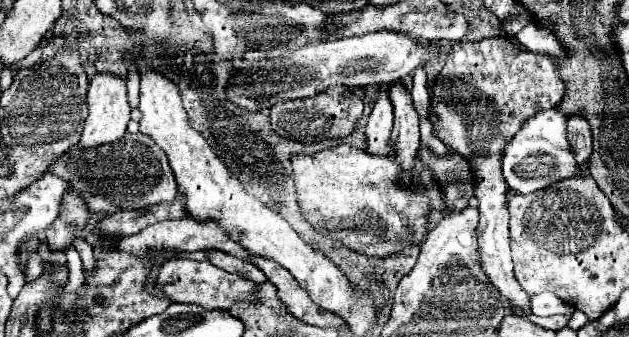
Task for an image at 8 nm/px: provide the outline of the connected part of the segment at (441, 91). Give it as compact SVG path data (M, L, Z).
M490 37L482 41L466 41L466 43L456 43L446 59L446 65L442 71L436 75L436 87L432 89L432 109L436 111L436 127L434 135L446 143L452 151L462 155L470 171L474 175L474 193L478 199L478 211L480 211L480 221L478 221L478 247L480 247L480 263L488 279L498 287L502 297L514 307L520 307L526 315L530 315L530 297L528 293L516 283L514 277L514 267L512 267L512 257L510 257L510 245L508 245L508 185L504 183L502 175L502 155L506 143L524 127L524 121L528 121L536 111L546 111L554 109L560 99L564 97L564 81L560 79L556 71L556 63L542 53L534 53L528 49L522 49L520 45L512 43L510 39L504 37Z

